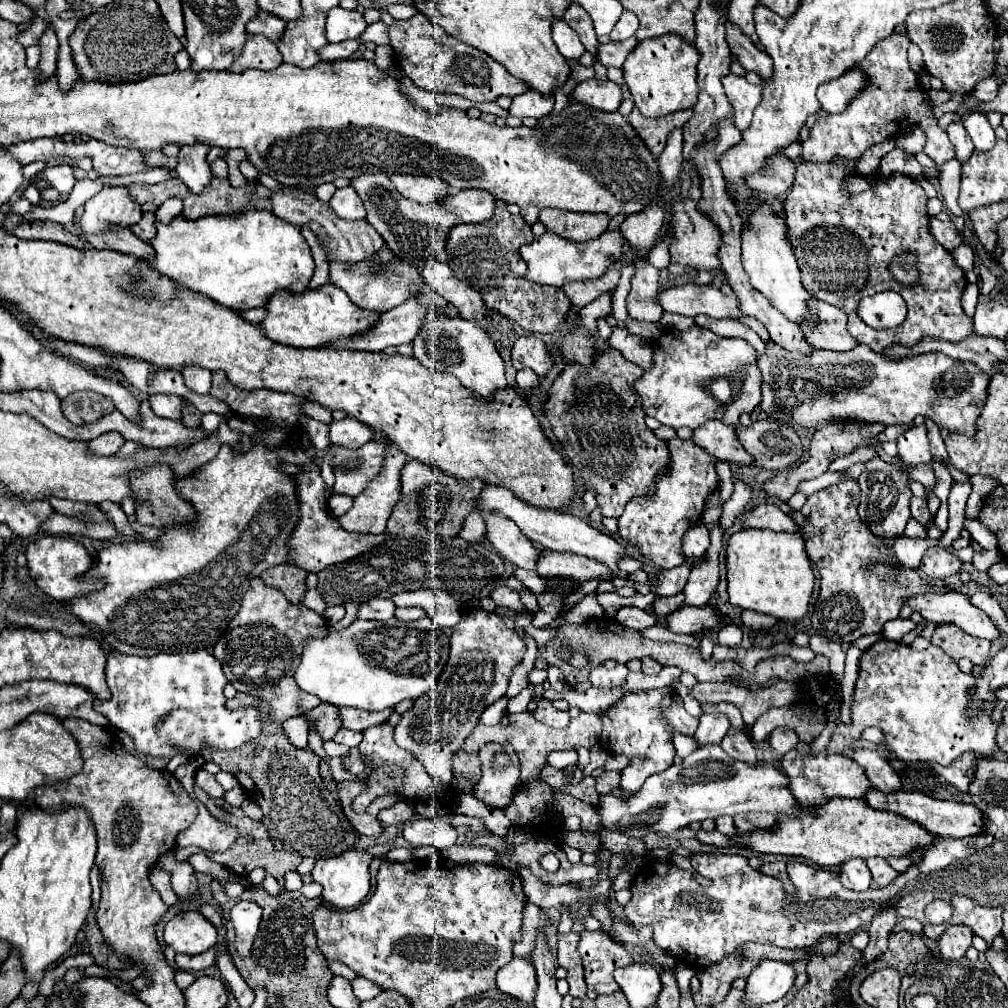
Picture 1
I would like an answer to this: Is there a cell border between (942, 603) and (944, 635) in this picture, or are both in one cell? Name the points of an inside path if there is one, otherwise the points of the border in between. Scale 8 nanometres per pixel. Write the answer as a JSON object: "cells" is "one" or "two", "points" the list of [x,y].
{"cells":"two","points":[[937,625],[955,625],[958,626],[958,629],[963,630],[963,632],[966,632],[971,636],[982,638],[986,641],[991,642]]}

